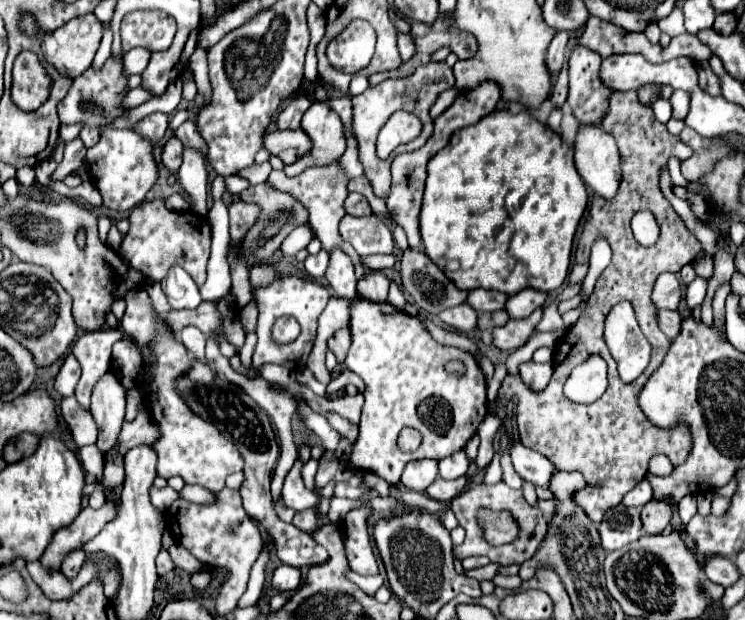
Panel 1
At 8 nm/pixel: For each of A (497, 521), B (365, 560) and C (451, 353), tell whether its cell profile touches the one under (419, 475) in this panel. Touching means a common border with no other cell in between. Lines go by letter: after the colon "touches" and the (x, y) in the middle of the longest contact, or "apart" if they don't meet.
A: apart
B: apart
C: touches (416, 459)

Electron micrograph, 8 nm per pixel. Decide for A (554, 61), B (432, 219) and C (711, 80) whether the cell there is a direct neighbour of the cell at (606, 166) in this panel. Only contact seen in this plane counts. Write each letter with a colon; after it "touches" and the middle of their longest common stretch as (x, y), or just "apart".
A: apart
B: touches (578, 172)
C: apart

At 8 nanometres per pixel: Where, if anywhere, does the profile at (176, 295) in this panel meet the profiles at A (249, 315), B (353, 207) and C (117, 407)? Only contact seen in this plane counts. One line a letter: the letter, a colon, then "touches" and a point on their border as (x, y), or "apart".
A: apart
B: apart
C: apart

